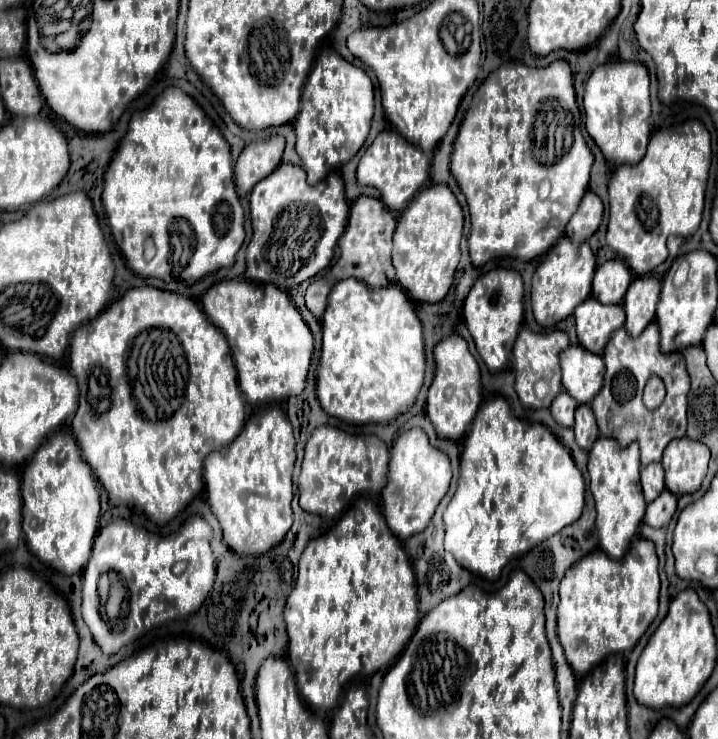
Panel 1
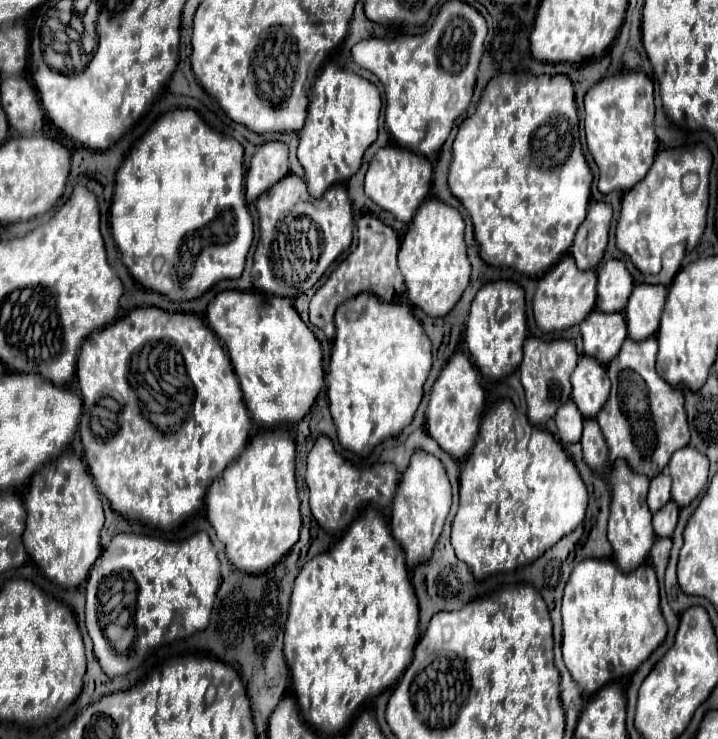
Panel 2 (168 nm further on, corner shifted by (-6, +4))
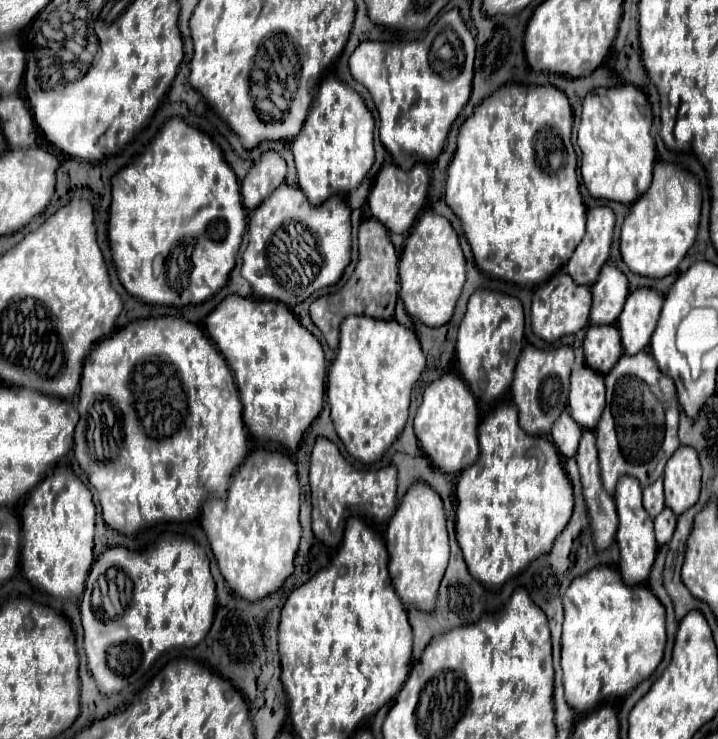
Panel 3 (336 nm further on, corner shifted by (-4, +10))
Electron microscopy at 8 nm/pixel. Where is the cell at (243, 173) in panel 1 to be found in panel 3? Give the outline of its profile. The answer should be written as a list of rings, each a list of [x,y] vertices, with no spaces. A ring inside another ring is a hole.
[[[267,151],[257,163],[249,169],[247,177],[241,181],[241,195],[245,209],[255,209],[273,189],[277,189],[287,175],[285,161],[275,153]]]

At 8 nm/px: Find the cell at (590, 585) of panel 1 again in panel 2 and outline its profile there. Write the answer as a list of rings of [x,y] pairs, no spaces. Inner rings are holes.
[[[585,559],[575,567],[563,593],[563,659],[583,695],[591,697],[601,687],[631,677],[665,635],[657,575],[649,563],[631,573],[619,571],[611,559]]]

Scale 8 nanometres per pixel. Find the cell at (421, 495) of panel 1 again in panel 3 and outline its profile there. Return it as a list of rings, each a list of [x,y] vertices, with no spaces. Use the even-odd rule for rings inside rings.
[[[417,481],[417,485],[411,485],[409,493],[405,493],[401,503],[397,505],[395,515],[387,525],[385,543],[391,557],[389,563],[391,581],[403,605],[405,607],[417,605],[419,609],[433,611],[437,587],[443,579],[449,559],[445,513],[439,493],[435,489],[429,489],[429,485],[421,485],[421,481]]]

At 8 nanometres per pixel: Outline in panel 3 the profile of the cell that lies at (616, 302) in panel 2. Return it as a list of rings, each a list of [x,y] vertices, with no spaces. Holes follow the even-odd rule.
[[[603,265],[599,279],[591,285],[593,307],[591,307],[591,323],[609,325],[615,323],[623,303],[629,293],[627,277],[615,265]]]

